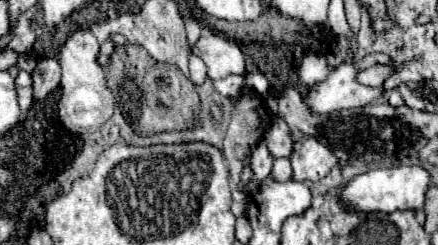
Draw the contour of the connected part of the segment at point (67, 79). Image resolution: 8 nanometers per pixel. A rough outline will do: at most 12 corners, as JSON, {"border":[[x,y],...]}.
{"border":[[90,30],[60,48],[60,122],[74,134],[110,120],[114,96]]}

